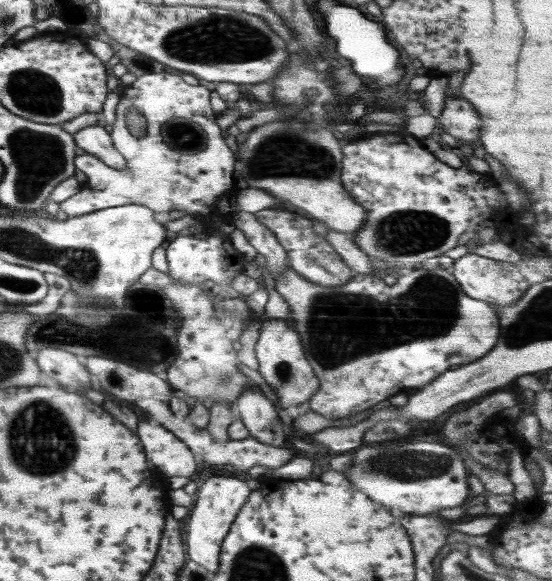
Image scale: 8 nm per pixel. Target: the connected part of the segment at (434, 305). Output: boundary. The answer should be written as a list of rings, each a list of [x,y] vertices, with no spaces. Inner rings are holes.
[[[441,266],[437,268],[421,268],[413,269],[409,274],[397,278],[397,282],[392,285],[384,283],[382,277],[374,274],[354,273],[346,284],[337,287],[328,287],[326,285],[314,284],[310,279],[304,278],[304,275],[297,273],[292,267],[288,267],[284,272],[281,272],[275,279],[276,293],[286,301],[290,308],[290,318],[294,320],[295,331],[300,335],[300,342],[305,352],[307,361],[312,366],[313,372],[320,381],[319,391],[312,396],[312,400],[308,400],[306,407],[325,416],[326,418],[341,418],[349,416],[349,414],[357,414],[376,406],[378,402],[387,400],[391,396],[403,391],[411,391],[420,389],[438,379],[444,372],[447,372],[452,366],[464,366],[472,364],[482,355],[485,355],[497,343],[500,327],[499,316],[496,310],[490,308],[490,305],[482,300],[475,300],[462,291],[462,287],[458,284],[451,270],[445,270]]]

